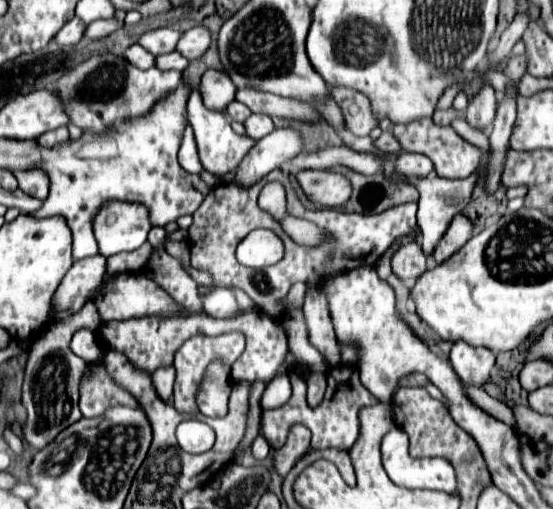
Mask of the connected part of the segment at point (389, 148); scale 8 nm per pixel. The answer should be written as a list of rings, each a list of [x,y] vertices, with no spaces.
[[[385,130],[383,136],[381,136],[379,140],[375,140],[375,144],[377,144],[377,148],[381,148],[383,152],[391,152],[391,154],[395,154],[395,156],[399,156],[399,154],[403,152],[401,144],[397,142],[397,138],[391,136],[391,130]]]

